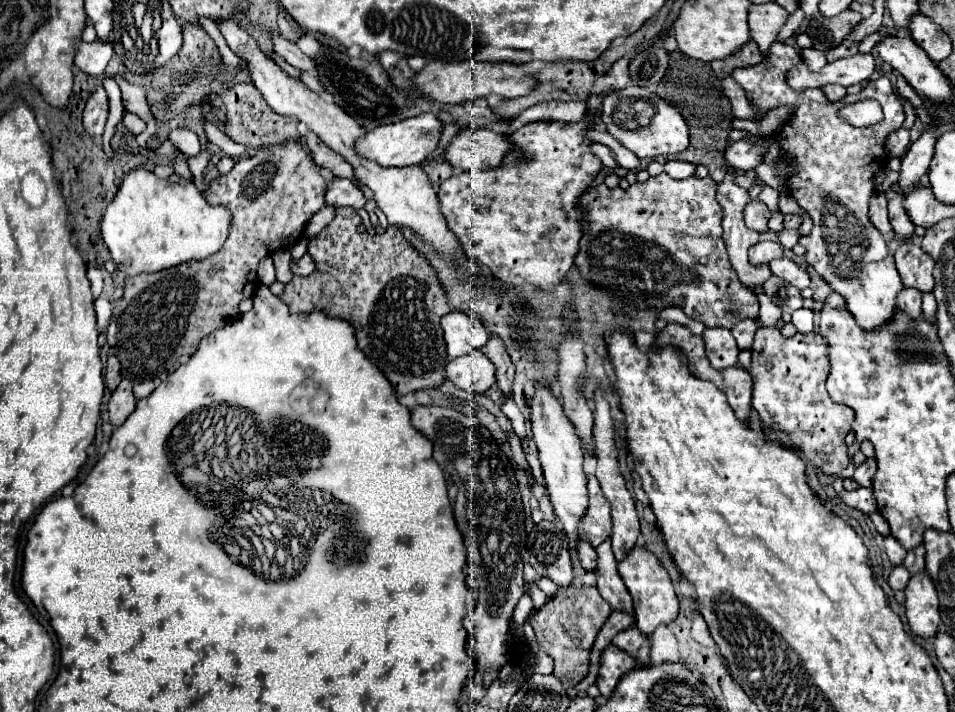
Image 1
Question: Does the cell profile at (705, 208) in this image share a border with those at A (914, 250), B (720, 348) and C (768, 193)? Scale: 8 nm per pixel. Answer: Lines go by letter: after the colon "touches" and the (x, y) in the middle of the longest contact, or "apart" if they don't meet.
A: apart
B: touches (719, 327)
C: apart

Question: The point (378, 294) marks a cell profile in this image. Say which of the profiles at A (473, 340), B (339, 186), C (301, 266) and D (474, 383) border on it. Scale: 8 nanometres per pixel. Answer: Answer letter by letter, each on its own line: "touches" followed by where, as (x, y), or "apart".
A: touches (442, 332)
B: touches (350, 207)
C: touches (305, 275)
D: touches (444, 368)

